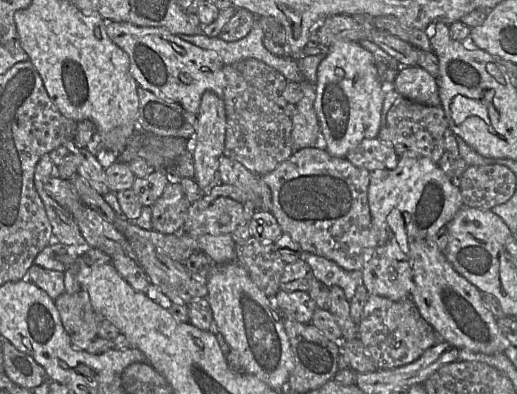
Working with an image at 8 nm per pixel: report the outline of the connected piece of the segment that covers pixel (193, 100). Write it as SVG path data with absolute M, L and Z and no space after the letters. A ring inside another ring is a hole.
M107 21L106 31L109 38L128 55L131 75L142 89L161 99L179 103L196 116L206 91L223 99L225 64L216 52L184 41L162 27L140 27L128 22Z

